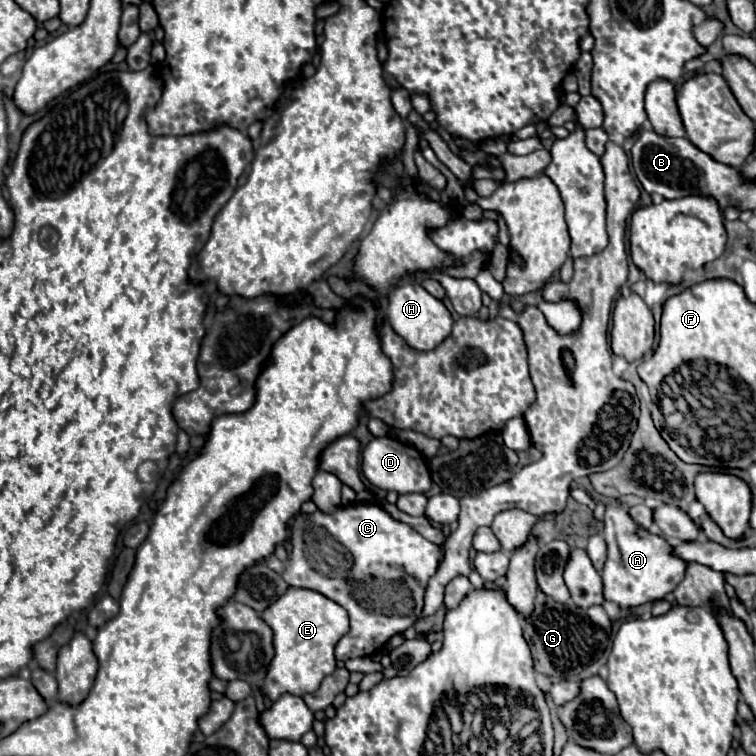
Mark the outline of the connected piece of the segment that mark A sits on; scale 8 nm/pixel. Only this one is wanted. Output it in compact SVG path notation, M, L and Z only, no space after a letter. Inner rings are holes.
M607 504L605 512L605 540L607 540L607 562L601 572L605 586L605 600L619 604L621 608L641 606L665 598L685 576L685 562L671 554L671 544L661 536L647 532L631 520L625 508Z

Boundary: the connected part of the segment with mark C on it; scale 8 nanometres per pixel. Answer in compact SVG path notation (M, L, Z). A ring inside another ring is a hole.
M349 504L333 514L297 514L291 542L293 552L285 566L283 580L289 586L321 592L349 612L351 634L345 634L335 646L335 658L343 662L357 656L375 656L391 636L405 632L417 622L427 580L435 574L441 558L439 546L425 540L409 524L391 518L377 504ZM329 536L335 538L335 542L329 542ZM347 568L351 568L349 574Z

